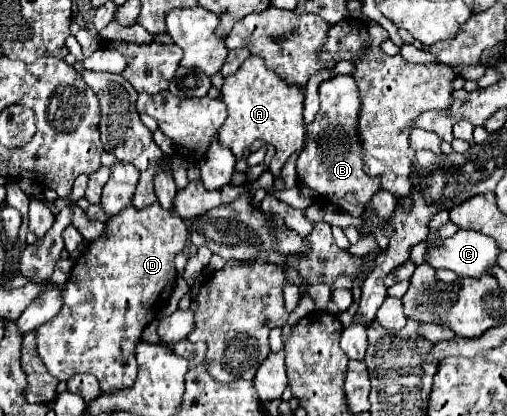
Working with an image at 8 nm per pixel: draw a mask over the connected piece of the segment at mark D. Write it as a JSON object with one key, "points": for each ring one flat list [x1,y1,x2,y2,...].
{"points":[[157,203,147,209,129,207,125,213,121,213,121,217,107,221,107,225,109,237,105,237,105,241,89,243,89,247,79,255,61,293,61,311,51,321,43,323,35,333,37,353,51,375,55,375,59,381,67,381,77,373,93,373,99,379,103,393,115,393,117,389,133,385,137,377,135,345,141,341,143,329,165,309,171,297,177,279,173,259,181,249,185,249,189,233,181,217,165,213,165,209,161,209]]}

